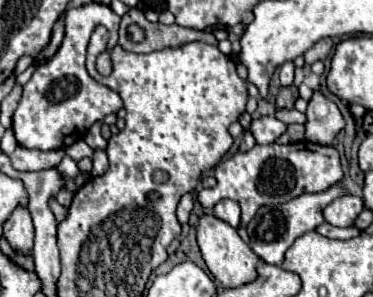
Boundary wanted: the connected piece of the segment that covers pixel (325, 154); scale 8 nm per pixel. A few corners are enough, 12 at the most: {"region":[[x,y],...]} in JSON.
{"region":[[311,141],[255,145],[215,167],[205,209],[319,193],[343,179],[339,153]]}

